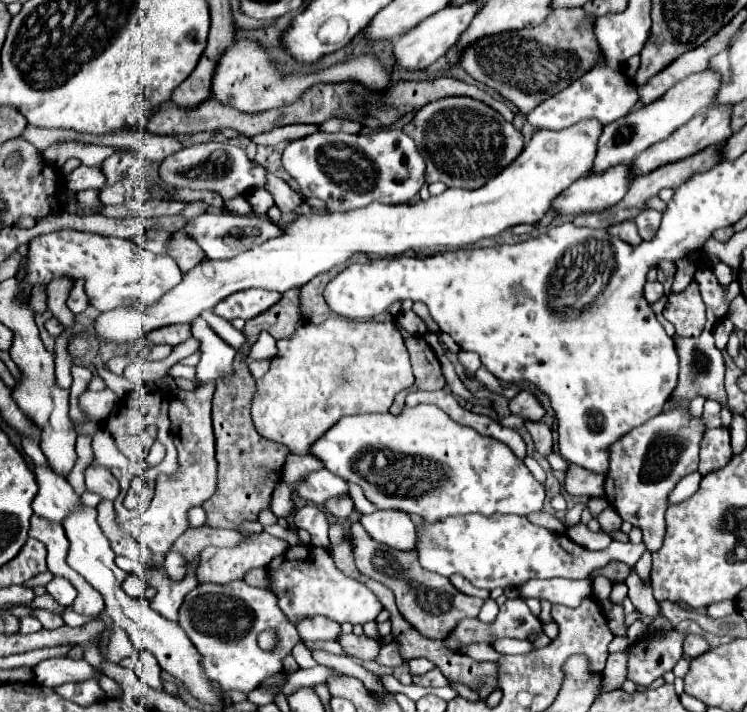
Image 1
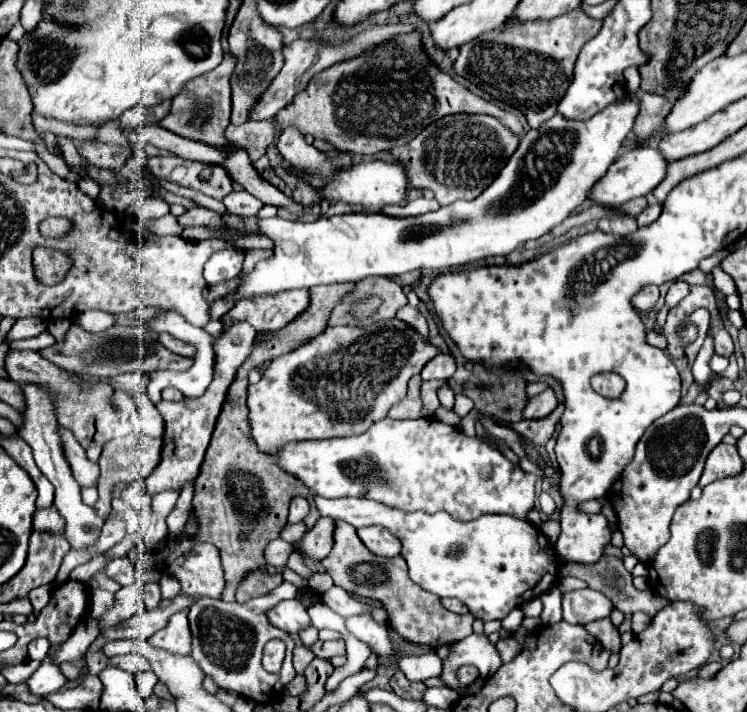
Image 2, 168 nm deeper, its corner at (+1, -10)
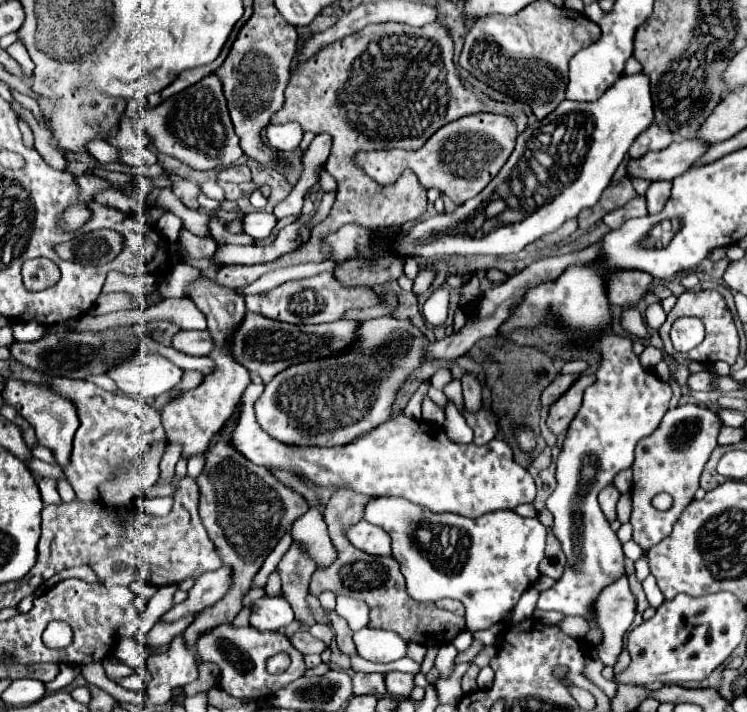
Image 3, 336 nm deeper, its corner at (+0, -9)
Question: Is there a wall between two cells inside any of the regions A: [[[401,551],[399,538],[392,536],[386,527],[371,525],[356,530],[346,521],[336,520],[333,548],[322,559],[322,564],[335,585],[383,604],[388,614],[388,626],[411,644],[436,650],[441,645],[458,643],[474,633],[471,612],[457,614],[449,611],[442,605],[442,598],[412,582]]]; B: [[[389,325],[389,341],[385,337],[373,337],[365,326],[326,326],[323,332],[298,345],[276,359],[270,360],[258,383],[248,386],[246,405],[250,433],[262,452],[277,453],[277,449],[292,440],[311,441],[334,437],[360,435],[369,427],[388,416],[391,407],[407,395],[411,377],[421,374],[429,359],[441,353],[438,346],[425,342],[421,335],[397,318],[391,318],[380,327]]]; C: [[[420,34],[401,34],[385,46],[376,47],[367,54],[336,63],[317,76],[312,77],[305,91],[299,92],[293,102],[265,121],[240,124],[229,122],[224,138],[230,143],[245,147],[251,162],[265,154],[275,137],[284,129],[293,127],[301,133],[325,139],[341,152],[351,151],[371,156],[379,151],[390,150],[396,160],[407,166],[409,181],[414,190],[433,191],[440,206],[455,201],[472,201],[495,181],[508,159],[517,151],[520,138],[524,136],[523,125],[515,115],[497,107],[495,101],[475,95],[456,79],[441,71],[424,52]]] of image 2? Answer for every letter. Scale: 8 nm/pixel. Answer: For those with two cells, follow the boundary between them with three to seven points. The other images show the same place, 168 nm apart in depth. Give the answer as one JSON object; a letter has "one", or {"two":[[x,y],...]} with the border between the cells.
{"A":{"two":[[357,530],[358,538],[369,550],[388,557],[399,554]]},"B":"one","C":{"two":[[520,137],[495,116],[481,113],[452,113],[437,118],[408,142],[390,150]]}}

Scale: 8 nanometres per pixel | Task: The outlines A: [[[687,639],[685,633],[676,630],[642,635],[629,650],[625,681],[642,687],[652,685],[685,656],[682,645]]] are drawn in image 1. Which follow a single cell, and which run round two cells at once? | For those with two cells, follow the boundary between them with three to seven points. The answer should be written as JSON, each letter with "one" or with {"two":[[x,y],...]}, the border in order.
{"A":"one"}

